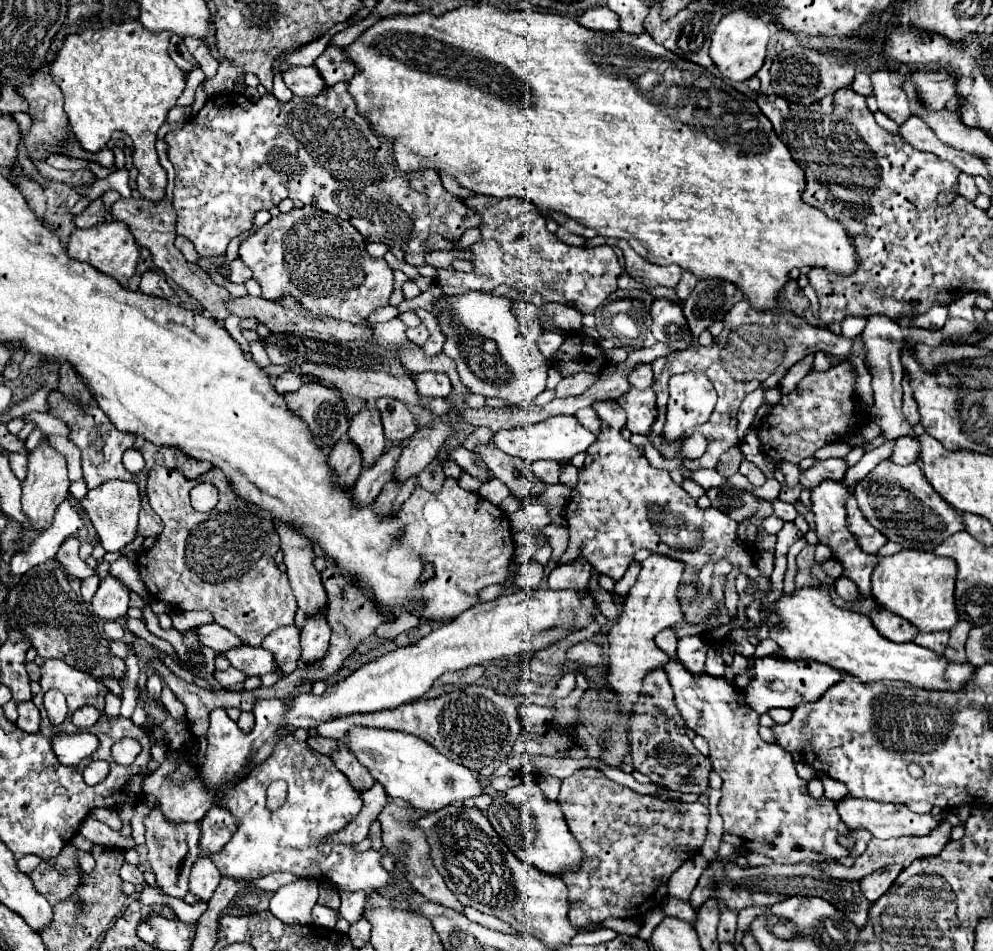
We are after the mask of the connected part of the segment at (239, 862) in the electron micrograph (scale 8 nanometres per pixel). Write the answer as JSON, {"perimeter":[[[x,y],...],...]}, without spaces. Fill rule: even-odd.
{"perimeter":[[[294,736],[284,738],[276,746],[272,758],[256,766],[246,776],[246,780],[240,780],[234,788],[224,790],[222,800],[218,804],[228,808],[240,822],[232,840],[220,852],[212,854],[212,862],[218,866],[222,876],[254,880],[260,876],[268,876],[272,872],[290,872],[298,878],[314,878],[320,882],[328,882],[338,890],[348,890],[348,892],[358,892],[358,890],[372,892],[390,882],[390,874],[380,864],[384,856],[380,850],[370,848],[366,852],[358,852],[354,844],[336,844],[328,840],[328,836],[344,830],[344,826],[348,826],[348,822],[352,822],[360,814],[364,802],[360,798],[360,792],[356,792],[354,786],[350,786],[346,774],[342,774],[328,756],[312,750],[306,742],[298,742]],[[274,780],[284,780],[288,784],[288,800],[282,808],[272,812],[266,808],[266,788]]]}

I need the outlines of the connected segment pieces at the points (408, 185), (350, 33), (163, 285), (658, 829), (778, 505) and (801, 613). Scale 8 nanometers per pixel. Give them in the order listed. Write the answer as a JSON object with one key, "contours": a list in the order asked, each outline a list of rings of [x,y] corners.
{"contours":[[[[340,82],[324,88],[318,96],[294,96],[290,102],[280,102],[272,94],[264,94],[258,102],[252,102],[240,92],[230,92],[228,100],[226,96],[208,98],[202,110],[186,120],[180,130],[166,134],[168,158],[176,170],[176,232],[188,238],[202,258],[224,256],[228,242],[252,228],[258,210],[270,210],[286,196],[312,204],[340,220],[348,222],[350,218],[350,224],[364,240],[382,242],[388,248],[402,248],[406,262],[412,266],[426,264],[426,256],[432,252],[428,246],[432,234],[456,242],[468,228],[480,226],[480,214],[462,204],[456,196],[450,196],[434,170],[398,170],[392,158],[392,142],[370,130],[368,122],[358,114],[346,86],[348,84]]],[[[368,16],[368,18],[360,20],[360,22],[356,22],[356,24],[348,26],[346,30],[338,32],[336,36],[332,36],[332,38],[330,38],[330,44],[334,44],[334,46],[346,46],[346,44],[350,44],[362,30],[366,30],[366,28],[372,26],[374,22],[376,22],[376,16]]],[[[144,272],[142,280],[140,280],[140,290],[144,294],[160,296],[160,298],[166,298],[166,300],[172,300],[176,296],[176,292],[166,282],[166,278],[162,274],[158,274],[158,272]]],[[[580,768],[580,770],[576,770],[570,778],[564,778],[564,780],[562,780],[562,788],[560,788],[560,796],[568,796],[568,800],[560,800],[560,802],[562,802],[562,810],[564,810],[564,816],[566,816],[566,820],[568,820],[568,826],[570,826],[572,834],[574,834],[574,838],[578,840],[578,844],[580,844],[580,848],[582,848],[582,852],[584,852],[584,858],[582,858],[582,862],[580,862],[580,870],[566,870],[566,872],[562,874],[562,880],[564,880],[564,884],[568,886],[568,892],[570,892],[570,900],[568,900],[568,902],[570,902],[568,920],[572,922],[572,926],[574,926],[576,930],[588,930],[590,926],[598,926],[598,924],[604,922],[608,916],[612,916],[612,918],[636,918],[636,914],[642,916],[642,914],[648,912],[650,908],[660,908],[662,902],[664,902],[664,898],[668,896],[668,888],[666,888],[666,886],[668,886],[670,874],[672,874],[682,862],[686,862],[688,858],[692,858],[692,854],[702,848],[704,838],[706,838],[708,808],[706,808],[704,804],[700,804],[700,802],[684,804],[684,802],[674,802],[674,800],[664,802],[662,798],[656,798],[656,796],[638,794],[638,792],[634,792],[634,790],[622,786],[622,784],[612,782],[610,778],[606,778],[606,776],[604,776],[600,770],[596,770],[596,768]]],[[[774,500],[772,506],[774,506],[774,514],[776,514],[778,518],[782,518],[784,522],[796,518],[796,508],[794,508],[792,504],[788,504],[788,502],[780,502],[780,500]]],[[[820,582],[820,586],[796,588],[792,594],[782,594],[776,602],[760,606],[760,612],[766,614],[766,618],[780,618],[780,622],[772,626],[772,640],[780,646],[782,656],[788,660],[824,662],[836,670],[858,676],[862,682],[904,680],[926,690],[960,690],[972,678],[972,664],[952,664],[942,654],[914,642],[888,642],[872,626],[868,616],[836,606],[830,592],[832,586]]]]}

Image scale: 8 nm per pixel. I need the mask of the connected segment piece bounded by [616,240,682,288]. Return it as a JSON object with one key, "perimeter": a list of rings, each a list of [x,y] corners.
{"perimeter":[[[618,240],[616,246],[624,254],[624,270],[646,288],[656,288],[656,286],[674,288],[680,282],[680,274],[682,274],[680,266],[656,266],[640,258],[640,254],[636,254],[632,246],[628,246],[628,242],[624,240]]]}

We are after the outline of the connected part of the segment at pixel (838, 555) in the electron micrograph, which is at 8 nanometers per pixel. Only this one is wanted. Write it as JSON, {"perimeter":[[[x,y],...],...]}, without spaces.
{"perimeter":[[[820,482],[816,488],[812,488],[812,512],[816,518],[816,532],[818,532],[818,540],[826,546],[830,546],[832,556],[826,562],[830,562],[831,567],[821,567],[828,577],[836,580],[841,575],[848,580],[852,580],[860,594],[866,598],[872,598],[872,590],[870,590],[870,576],[876,568],[878,562],[878,554],[868,554],[864,550],[860,550],[860,544],[856,542],[856,536],[848,530],[848,522],[846,522],[846,498],[848,494],[852,494],[848,490],[848,486],[844,486],[842,482]]]}

